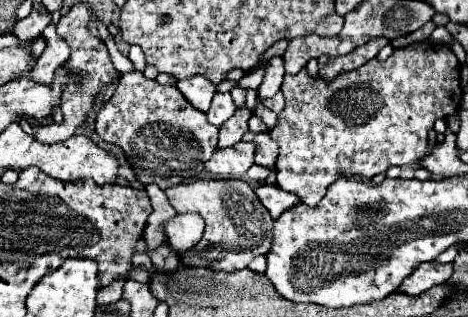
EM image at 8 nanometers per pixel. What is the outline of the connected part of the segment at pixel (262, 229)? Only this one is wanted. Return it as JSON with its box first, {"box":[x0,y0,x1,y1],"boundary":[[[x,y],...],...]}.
{"box":[166,179,272,271],"boundary":[[[192,179],[168,187],[166,197],[176,213],[196,211],[204,219],[204,235],[192,251],[188,251],[186,267],[206,267],[212,271],[238,271],[248,267],[252,257],[272,249],[272,217],[258,201],[256,193],[240,179]]]}

